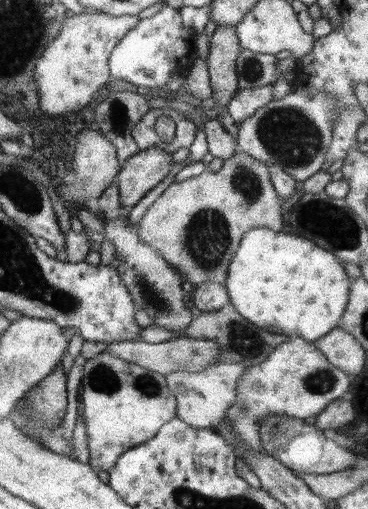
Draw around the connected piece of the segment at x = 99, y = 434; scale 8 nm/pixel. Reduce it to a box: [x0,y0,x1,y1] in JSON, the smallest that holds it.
[78,352,176,472]

